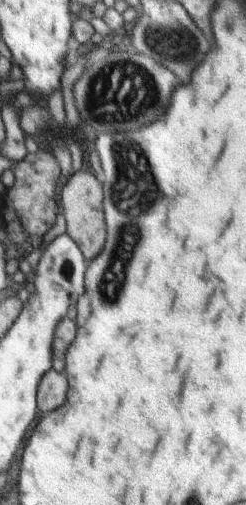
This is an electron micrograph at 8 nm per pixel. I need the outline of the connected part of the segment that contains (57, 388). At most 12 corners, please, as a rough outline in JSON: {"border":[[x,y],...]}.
{"border":[[48,369],[35,393],[38,413],[58,407],[66,393],[64,374]]}

